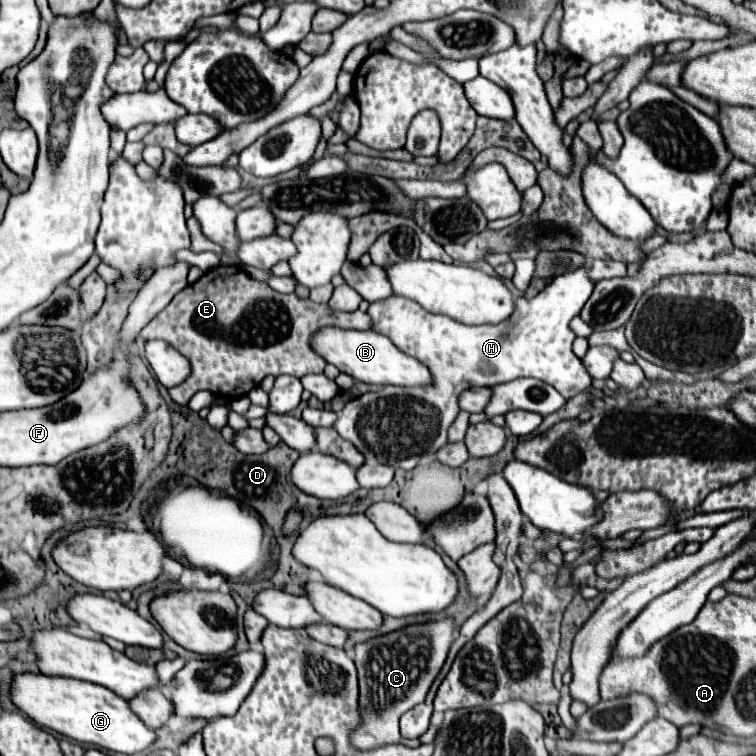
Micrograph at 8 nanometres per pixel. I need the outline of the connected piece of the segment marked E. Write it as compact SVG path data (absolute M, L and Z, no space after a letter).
M214 267L196 283L178 291L178 295L140 331L140 337L144 341L162 339L190 361L190 377L168 391L178 405L186 405L192 395L202 389L212 391L216 397L222 395L226 399L238 399L248 395L252 387L258 387L266 375L294 375L300 379L308 373L324 373L326 359L316 355L310 345L312 335L324 327L368 331L372 329L372 319L362 311L342 313L332 311L326 305L316 305L310 299L298 299L294 293L282 295L264 283L254 281L242 267Z

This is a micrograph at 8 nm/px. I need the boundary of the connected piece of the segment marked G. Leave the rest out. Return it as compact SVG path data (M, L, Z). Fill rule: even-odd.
M24 673L14 675L12 701L40 727L54 729L78 743L90 743L100 749L134 755L148 749L156 741L156 733L142 723L142 719L130 709L130 703L102 685L76 679L46 677L42 673Z

